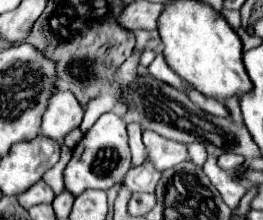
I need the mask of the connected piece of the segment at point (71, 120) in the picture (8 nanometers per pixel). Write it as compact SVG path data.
M58 86L56 96L52 96L48 110L44 112L40 132L52 140L64 142L66 134L80 126L82 116L84 116L84 108L78 104L76 96L70 90Z

